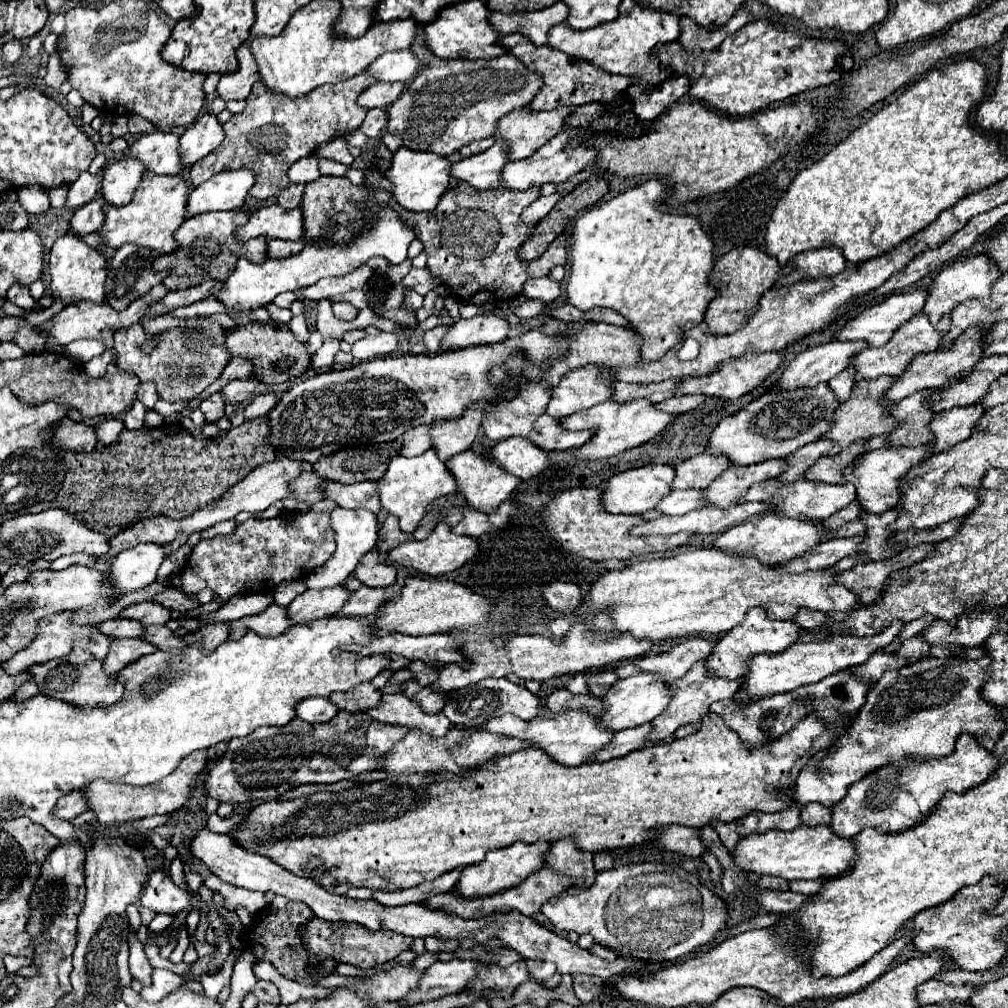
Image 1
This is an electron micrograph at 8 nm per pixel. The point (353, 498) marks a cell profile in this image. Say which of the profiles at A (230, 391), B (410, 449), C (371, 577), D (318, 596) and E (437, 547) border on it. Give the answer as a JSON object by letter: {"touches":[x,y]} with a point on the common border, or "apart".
{"A":"apart","B":"apart","C":"apart","D":"apart","E":"apart"}

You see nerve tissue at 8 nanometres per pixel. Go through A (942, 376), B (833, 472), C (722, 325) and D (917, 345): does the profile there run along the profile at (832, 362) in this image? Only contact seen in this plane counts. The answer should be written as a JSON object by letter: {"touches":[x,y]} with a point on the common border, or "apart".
{"A":"apart","B":"apart","C":"apart","D":{"touches":[856,354]}}

